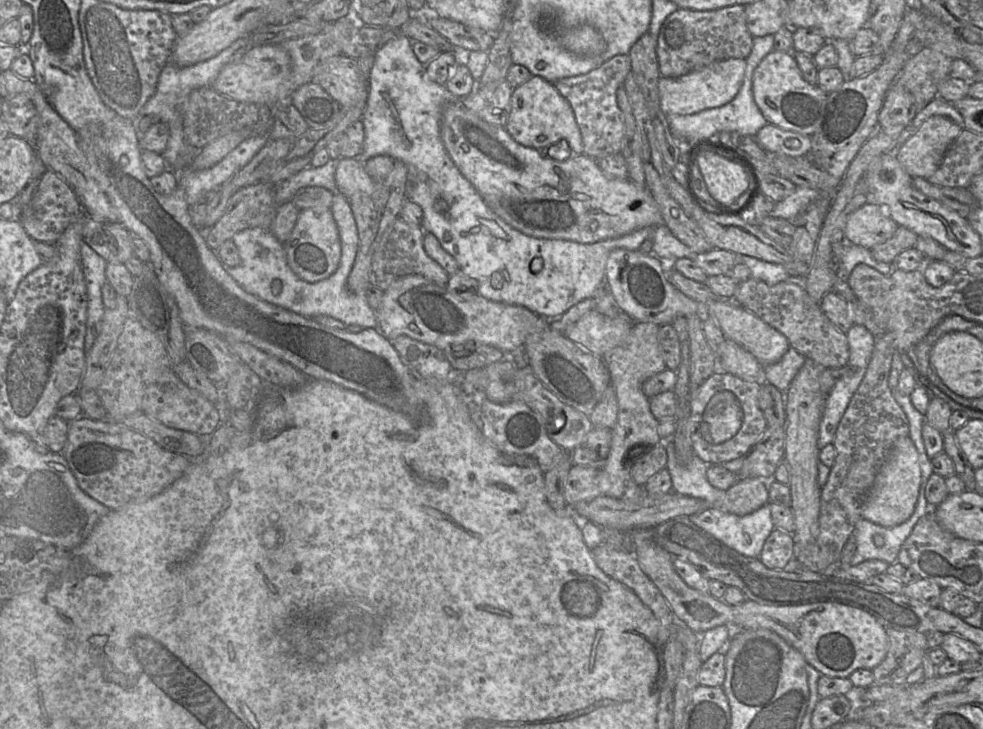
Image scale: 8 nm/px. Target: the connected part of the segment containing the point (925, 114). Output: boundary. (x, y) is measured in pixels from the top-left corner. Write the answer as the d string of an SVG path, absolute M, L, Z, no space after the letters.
M935 97L931 100L924 108L919 110L913 120L899 135L899 144L896 147L898 151L899 148L906 142L906 140L912 136L921 126L921 124L931 116L943 116L953 123L963 126L963 117L951 103L948 103L940 97Z

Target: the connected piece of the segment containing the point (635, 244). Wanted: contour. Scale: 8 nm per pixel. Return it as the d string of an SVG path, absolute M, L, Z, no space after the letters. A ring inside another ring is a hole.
M398 34L395 38L389 40L384 46L378 49L374 55L374 62L371 68L369 77L368 77L368 99L366 102L366 107L364 109L361 121L364 125L365 131L365 140L363 151L358 159L363 164L369 160L370 158L378 155L387 155L393 158L394 160L402 161L406 164L408 168L408 181L407 181L407 199L411 202L416 203L423 210L423 218L421 223L421 228L424 232L428 232L433 234L437 240L439 241L441 247L450 254L457 262L459 269L462 270L467 276L475 279L478 282L477 293L482 297L494 301L505 303L509 305L519 305L527 308L528 310L534 312L540 317L552 318L556 316L561 316L565 313L570 307L582 301L585 298L589 298L593 296L596 288L605 282L605 266L607 262L607 258L611 251L615 249L627 249L632 251L637 251L638 247L643 243L643 241L649 236L653 236L653 245L652 252L656 257L665 262L672 262L679 258L687 257L691 258L693 255L699 254L694 253L693 250L682 243L679 239L677 239L668 227L662 223L655 227L645 227L638 230L635 230L629 234L623 235L618 238L606 239L602 241L598 241L591 244L582 244L570 240L561 240L561 239L544 239L544 238L535 238L528 235L523 234L522 232L516 230L509 224L507 224L503 219L501 219L498 215L496 215L491 208L486 204L481 195L477 192L477 190L473 187L473 185L460 173L458 168L455 166L454 162L450 158L447 153L440 133L441 127L441 119L444 107L452 102L457 102L460 98L454 96L450 93L444 85L439 85L438 83L432 81L426 71L426 65L422 64L416 57L413 49L412 49L412 40L403 34ZM396 61L401 62L401 68L396 66ZM448 233L450 236L449 240L445 239L445 234Z

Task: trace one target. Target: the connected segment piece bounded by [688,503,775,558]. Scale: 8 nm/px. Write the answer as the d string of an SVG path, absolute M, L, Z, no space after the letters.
M769 503L744 516L715 508L688 517L729 548L753 558L759 557L765 540L775 528Z

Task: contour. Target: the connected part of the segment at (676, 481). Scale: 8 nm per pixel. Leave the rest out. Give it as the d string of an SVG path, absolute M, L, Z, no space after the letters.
M666 440L664 444L667 454L666 469L671 477L673 492L709 503L715 503L724 497L725 491L711 486L707 480L706 471L709 464L696 455L693 455L688 463L681 464L671 440Z

